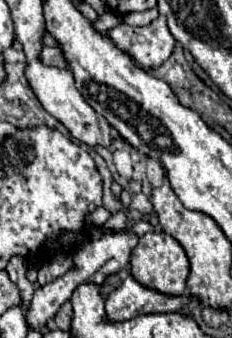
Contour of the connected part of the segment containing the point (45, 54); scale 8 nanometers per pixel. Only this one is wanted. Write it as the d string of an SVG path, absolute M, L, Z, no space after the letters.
M44 47L40 51L40 61L44 65L52 65L52 67L66 67L66 61L64 61L58 47Z

